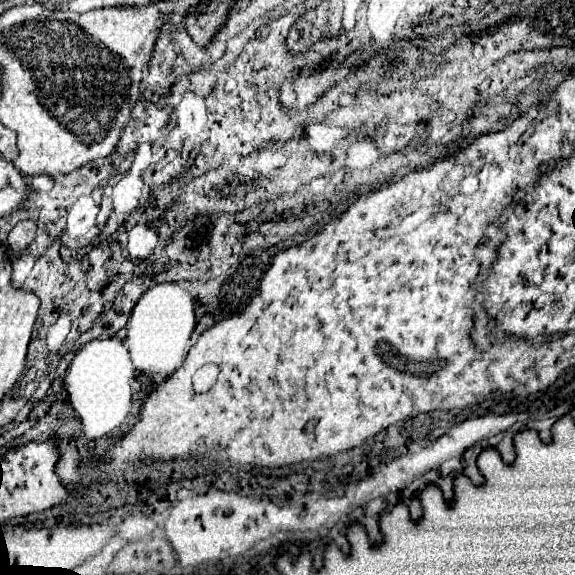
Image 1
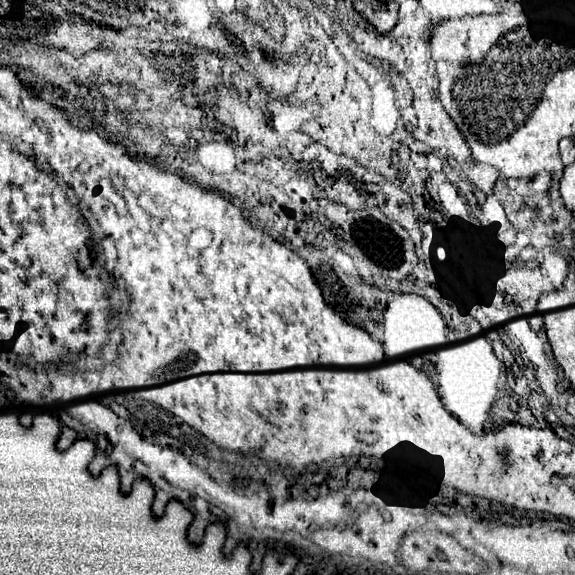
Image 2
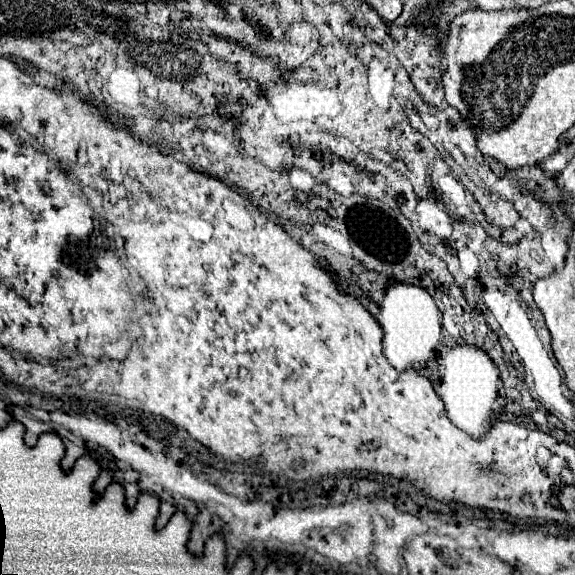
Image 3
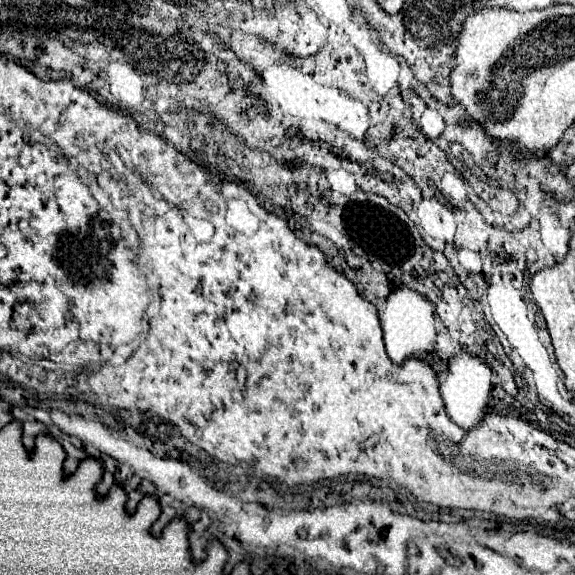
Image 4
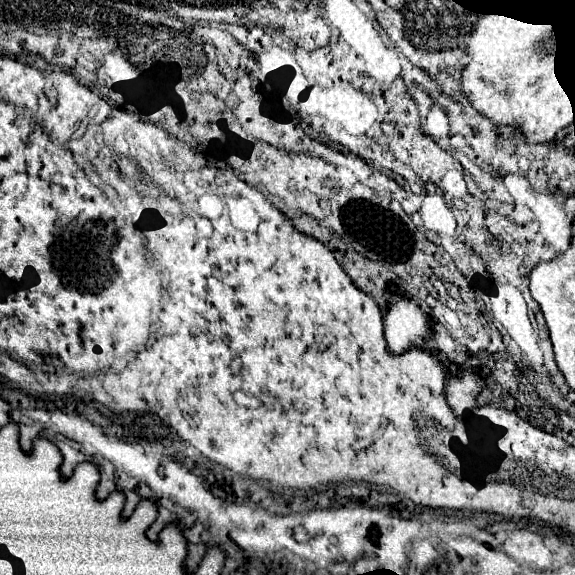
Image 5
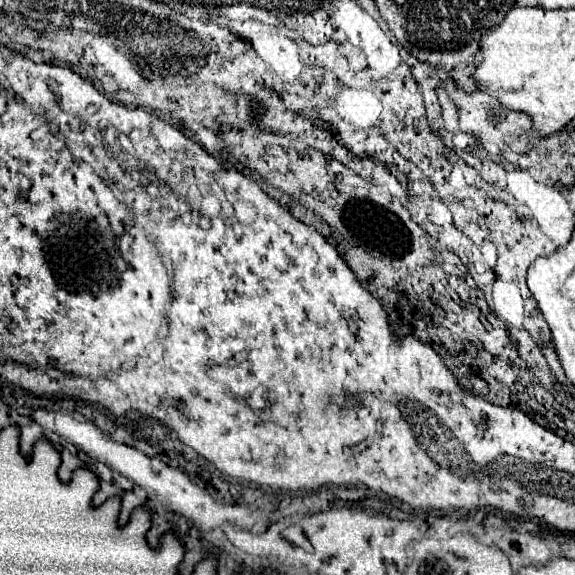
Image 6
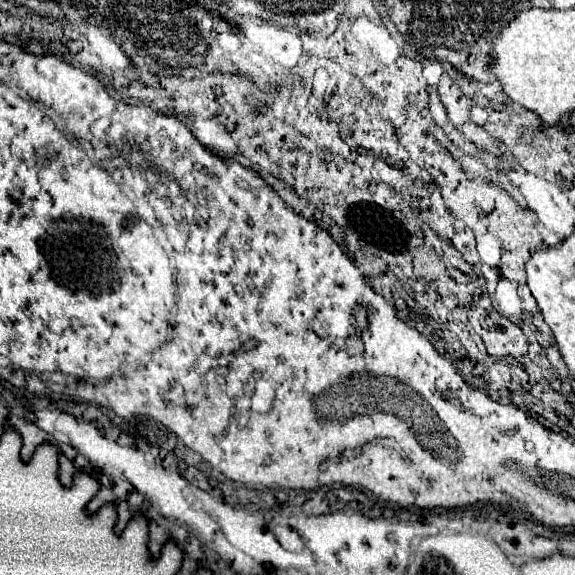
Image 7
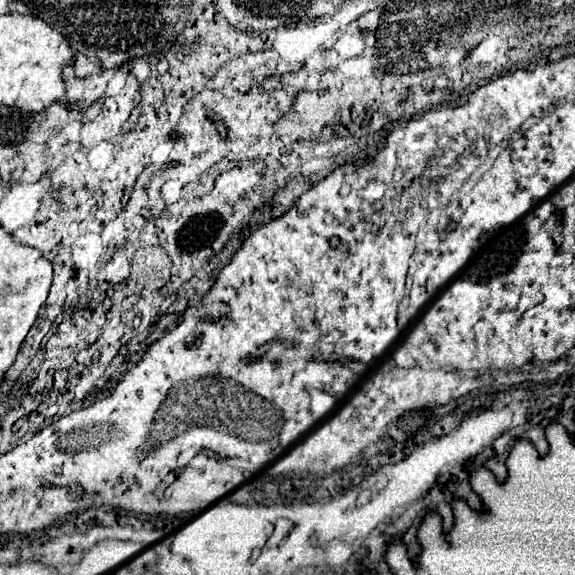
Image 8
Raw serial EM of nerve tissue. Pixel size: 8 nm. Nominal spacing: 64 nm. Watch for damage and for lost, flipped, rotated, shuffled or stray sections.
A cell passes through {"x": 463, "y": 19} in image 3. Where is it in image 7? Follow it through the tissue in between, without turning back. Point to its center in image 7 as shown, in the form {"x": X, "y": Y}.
{"x": 555, "y": 62}

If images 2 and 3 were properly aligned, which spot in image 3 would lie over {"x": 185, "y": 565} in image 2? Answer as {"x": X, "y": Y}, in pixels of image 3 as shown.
{"x": 186, "y": 571}

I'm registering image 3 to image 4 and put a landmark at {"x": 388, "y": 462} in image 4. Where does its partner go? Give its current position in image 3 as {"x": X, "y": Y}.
{"x": 388, "y": 462}

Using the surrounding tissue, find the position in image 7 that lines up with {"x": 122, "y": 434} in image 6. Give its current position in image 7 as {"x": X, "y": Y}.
{"x": 122, "y": 434}

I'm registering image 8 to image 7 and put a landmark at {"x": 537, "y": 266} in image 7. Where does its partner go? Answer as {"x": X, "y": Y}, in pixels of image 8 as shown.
{"x": 40, "y": 269}

